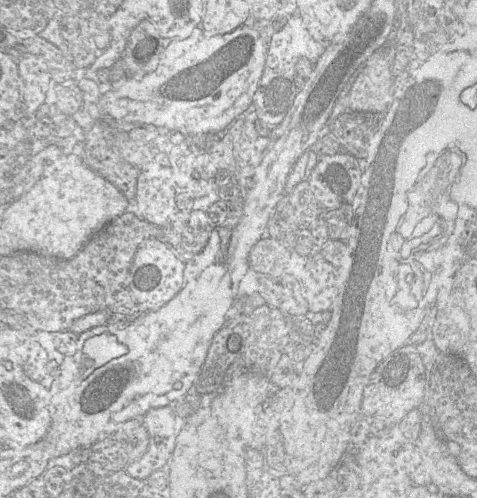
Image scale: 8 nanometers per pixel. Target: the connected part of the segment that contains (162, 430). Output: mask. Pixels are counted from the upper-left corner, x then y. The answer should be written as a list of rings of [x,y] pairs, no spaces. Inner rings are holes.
[[[173,406],[153,407],[138,415],[145,428],[146,445],[137,457],[124,461],[123,470],[143,480],[151,469],[161,467],[169,457],[183,417],[174,414]]]

